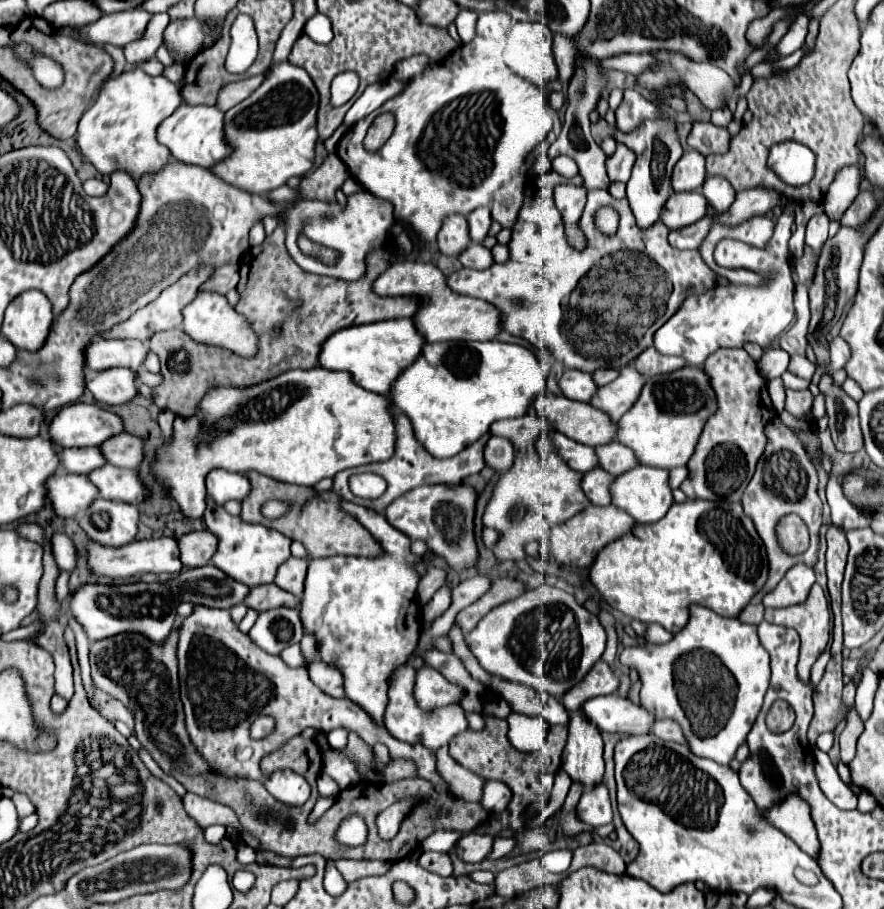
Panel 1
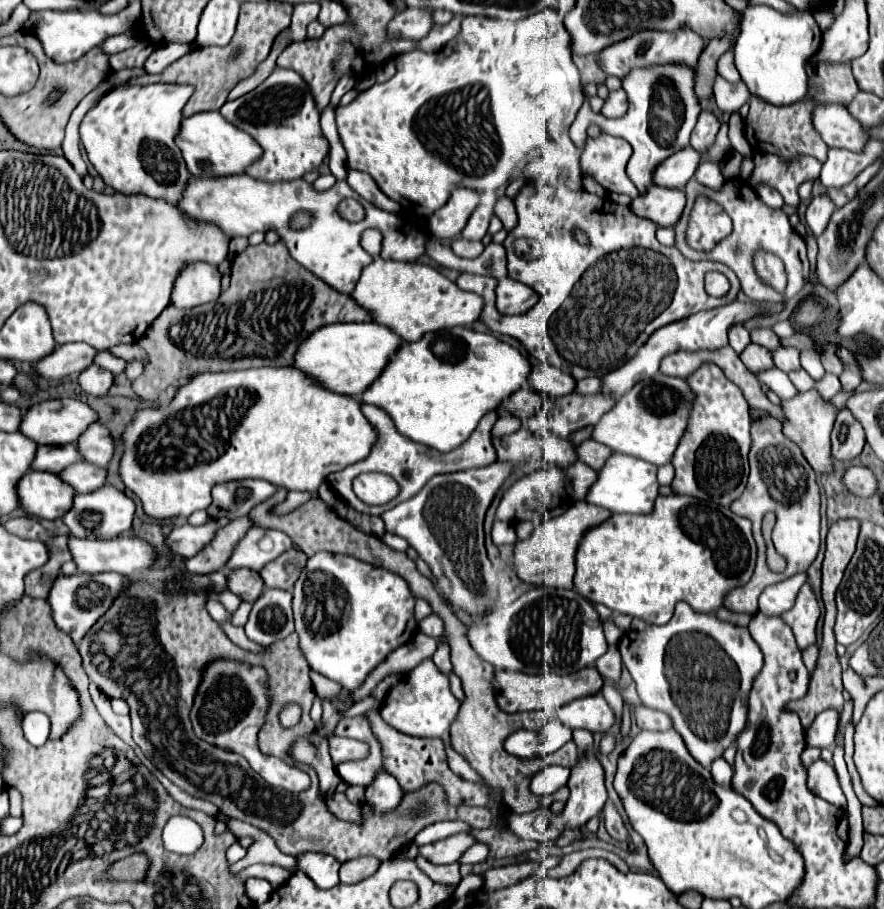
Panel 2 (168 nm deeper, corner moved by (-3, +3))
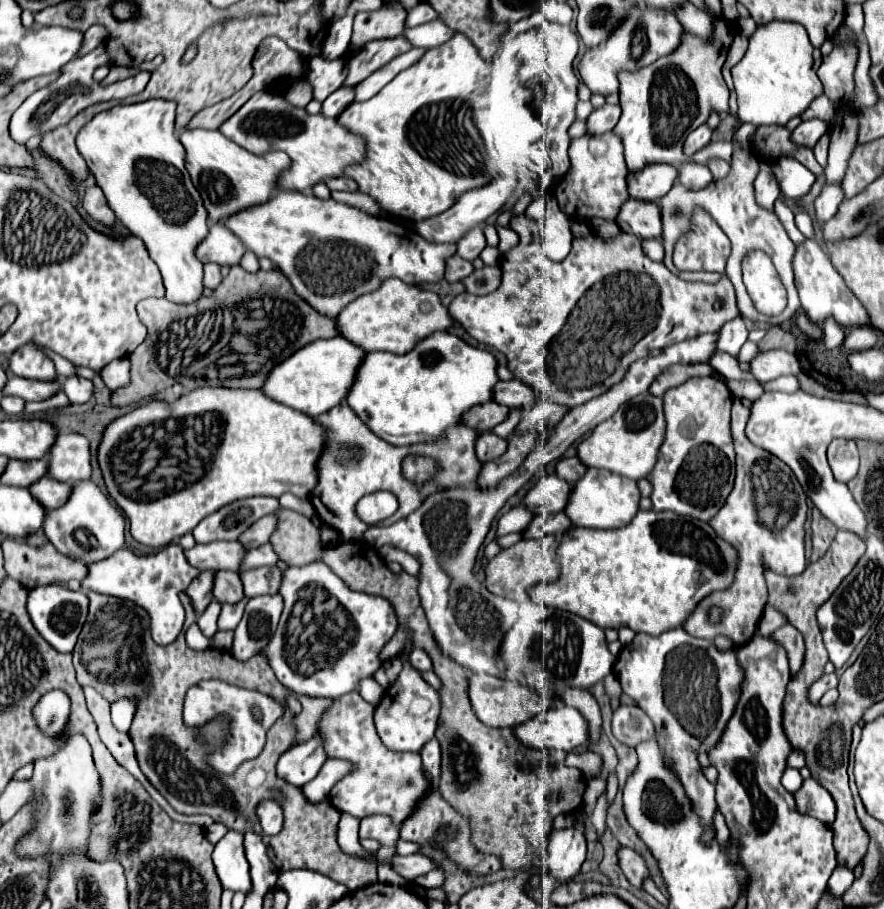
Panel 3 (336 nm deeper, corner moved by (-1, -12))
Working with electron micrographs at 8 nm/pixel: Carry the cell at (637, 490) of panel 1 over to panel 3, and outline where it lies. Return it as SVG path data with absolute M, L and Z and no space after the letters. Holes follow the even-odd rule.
M589 469L579 483L573 485L571 499L565 507L565 515L575 527L593 527L593 529L619 529L639 513L641 493L635 479L621 477L605 469Z

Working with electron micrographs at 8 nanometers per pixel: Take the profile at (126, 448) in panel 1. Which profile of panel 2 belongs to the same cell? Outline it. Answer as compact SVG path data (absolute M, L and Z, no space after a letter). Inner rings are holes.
M97 422L87 426L87 430L77 438L75 446L85 462L99 468L105 468L113 456L113 440L107 428Z

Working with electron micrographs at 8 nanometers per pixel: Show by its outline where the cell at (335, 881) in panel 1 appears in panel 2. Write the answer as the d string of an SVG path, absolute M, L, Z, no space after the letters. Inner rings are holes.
M303 852L297 856L297 872L307 874L317 888L333 888L339 884L339 862L333 856Z

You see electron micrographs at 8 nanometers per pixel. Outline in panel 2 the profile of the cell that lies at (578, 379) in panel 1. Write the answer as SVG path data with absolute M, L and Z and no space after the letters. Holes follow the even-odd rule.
M537 364L527 378L527 386L535 392L543 392L543 396L565 396L573 392L575 380L569 372L565 374L549 364Z

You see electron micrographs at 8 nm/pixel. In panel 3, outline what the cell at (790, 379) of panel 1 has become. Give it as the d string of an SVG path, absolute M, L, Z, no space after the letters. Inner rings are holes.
M779 377L775 381L765 383L765 391L783 391L783 393L791 393L791 391L799 391L799 379L797 377Z

